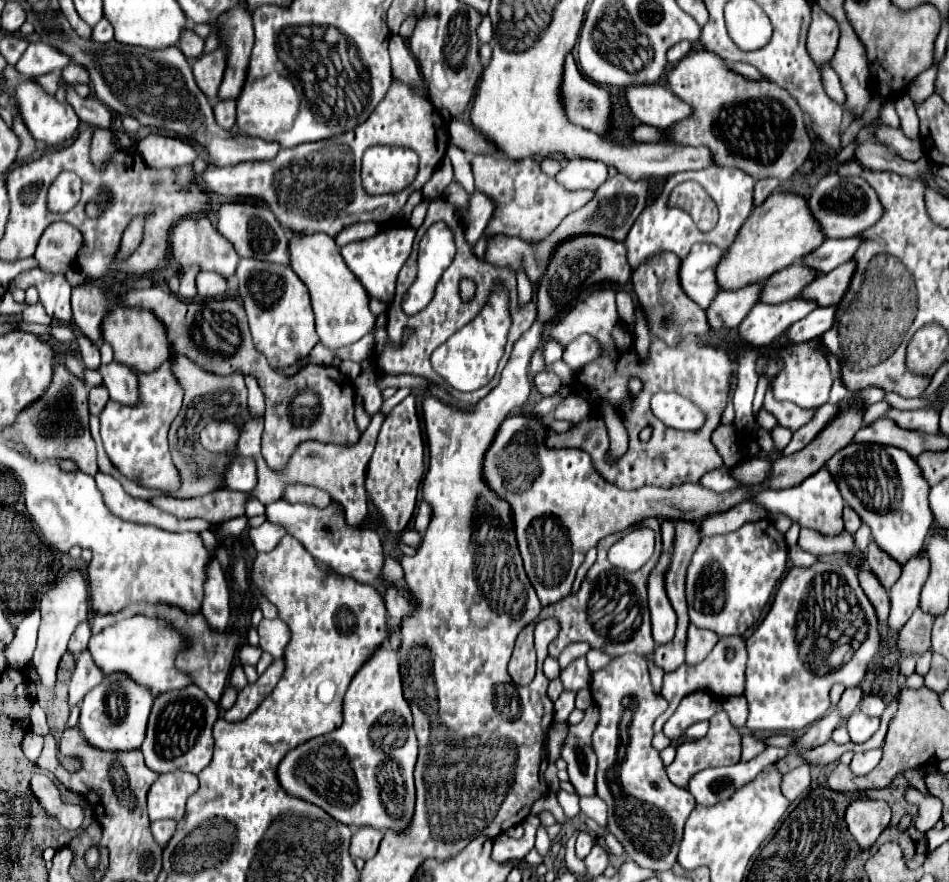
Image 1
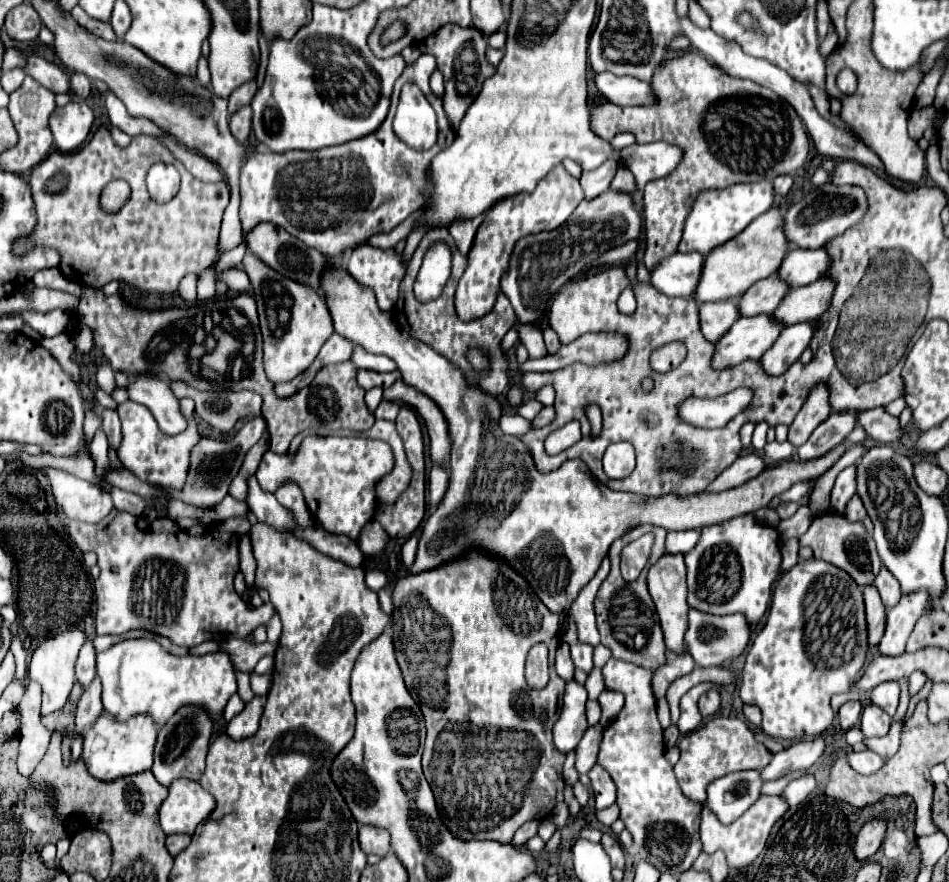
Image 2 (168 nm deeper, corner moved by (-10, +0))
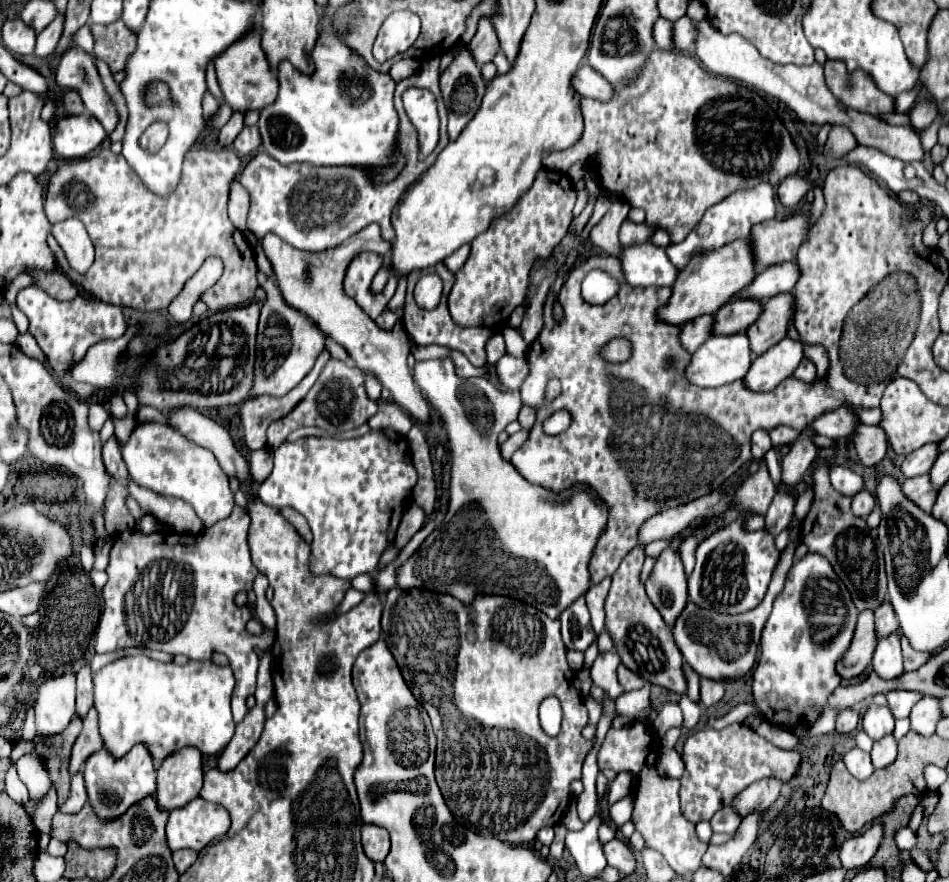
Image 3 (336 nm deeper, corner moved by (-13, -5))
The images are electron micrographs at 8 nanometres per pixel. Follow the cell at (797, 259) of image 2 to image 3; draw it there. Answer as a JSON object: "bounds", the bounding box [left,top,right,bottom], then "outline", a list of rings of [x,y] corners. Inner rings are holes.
{"bounds":[732,262,800,302],"outline":[[[784,262],[784,264],[774,264],[756,274],[756,278],[740,290],[740,294],[734,294],[732,300],[748,298],[754,302],[760,302],[764,298],[770,298],[780,292],[792,292],[794,284],[800,278],[800,270],[796,262]]]}

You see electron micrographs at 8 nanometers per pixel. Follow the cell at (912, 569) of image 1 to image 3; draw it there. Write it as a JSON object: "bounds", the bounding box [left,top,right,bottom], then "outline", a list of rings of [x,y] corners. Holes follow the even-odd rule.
{"bounds":[872,634,902,680],"outline":[[[890,634],[888,638],[878,640],[872,670],[886,680],[892,680],[902,674],[902,650],[900,650],[900,634]]]}

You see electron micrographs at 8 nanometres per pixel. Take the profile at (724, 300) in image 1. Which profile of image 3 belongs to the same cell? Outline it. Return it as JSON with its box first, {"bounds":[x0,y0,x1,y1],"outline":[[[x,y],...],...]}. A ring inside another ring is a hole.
{"bounds":[680,316,712,354],"outline":[[[700,316],[692,322],[686,322],[680,328],[680,344],[690,354],[696,352],[712,334],[712,316]]]}

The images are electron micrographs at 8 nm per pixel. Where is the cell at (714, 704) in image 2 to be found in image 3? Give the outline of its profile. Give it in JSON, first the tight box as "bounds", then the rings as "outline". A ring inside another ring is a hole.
{"bounds":[700,678,724,708],"outline":[[[702,678],[702,682],[700,682],[700,700],[702,700],[702,704],[704,704],[706,708],[712,706],[712,704],[716,704],[722,696],[724,696],[724,686],[722,686],[722,682]]]}

